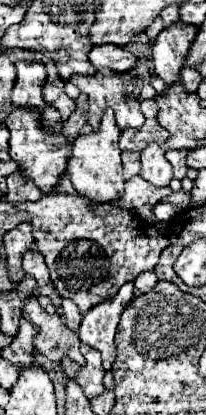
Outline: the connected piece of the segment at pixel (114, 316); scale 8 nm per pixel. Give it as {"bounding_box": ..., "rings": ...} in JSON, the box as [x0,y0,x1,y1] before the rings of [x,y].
{"bounding_box":[78,284,132,370],"rings":[[[124,284],[112,300],[106,300],[84,314],[78,336],[82,344],[88,344],[90,348],[96,348],[102,354],[104,370],[110,370],[114,364],[116,358],[114,334],[120,322],[120,314],[130,304],[130,300],[132,300],[132,284]]]}

